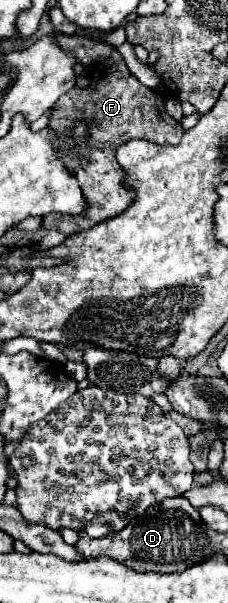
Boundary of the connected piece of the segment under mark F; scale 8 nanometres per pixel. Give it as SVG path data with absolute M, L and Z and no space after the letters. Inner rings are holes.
M116 48L102 62L104 64L98 68L98 78L94 78L86 88L74 86L54 104L50 112L48 128L56 132L56 154L60 156L68 172L80 182L82 194L86 198L86 210L80 216L44 218L42 228L46 230L56 228L62 234L74 234L124 212L132 202L134 192L122 186L124 174L120 164L116 162L116 148L132 138L144 138L162 146L178 144L184 132L180 122L174 122L174 118L166 112L164 98L136 80L136 76L128 70L122 54ZM78 122L84 122L88 126L84 144L74 144L74 138L70 138L72 128Z

